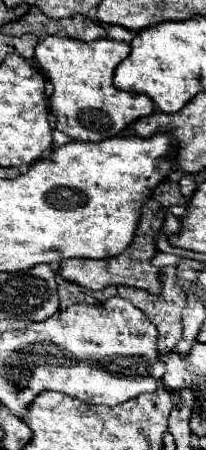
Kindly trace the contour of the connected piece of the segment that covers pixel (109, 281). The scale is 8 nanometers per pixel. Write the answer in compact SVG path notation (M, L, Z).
M162 211L142 213L142 219L140 219L140 225L136 229L132 243L120 255L108 257L108 259L64 259L64 261L60 261L60 277L64 277L66 281L72 281L72 283L78 283L84 289L94 289L94 291L104 289L108 285L128 285L128 287L138 287L138 289L158 295L162 291L160 281L158 281L158 269L152 267L150 259L158 251L154 239L156 239L162 223L164 223Z

